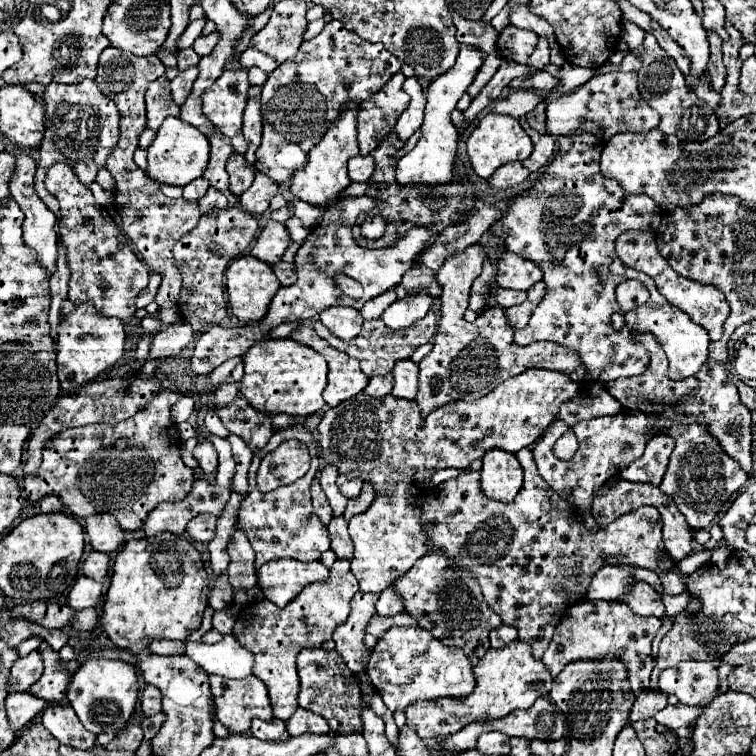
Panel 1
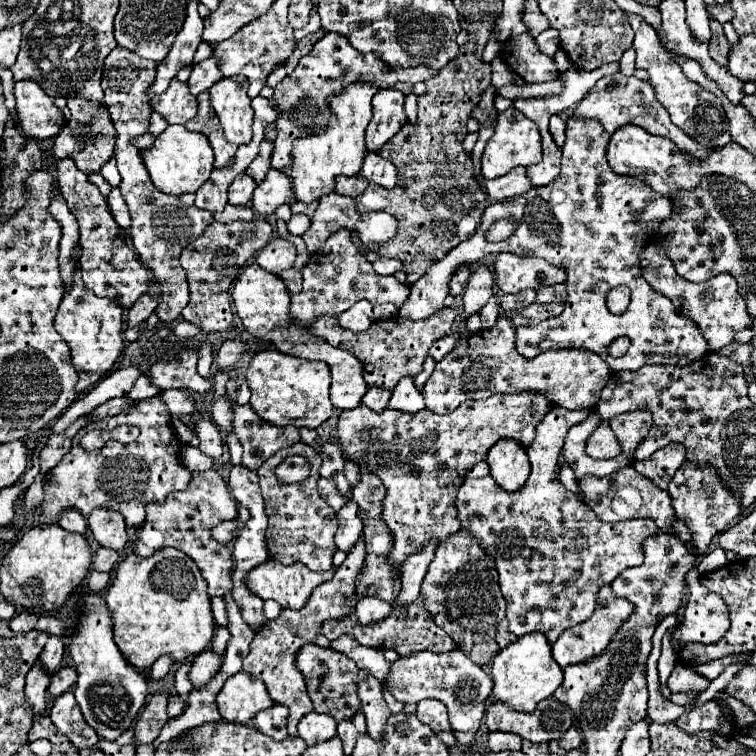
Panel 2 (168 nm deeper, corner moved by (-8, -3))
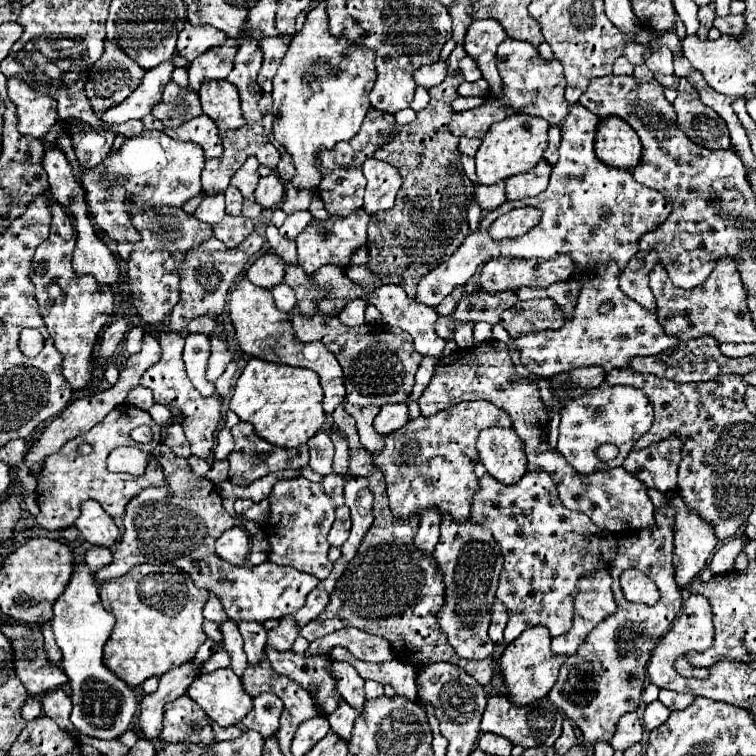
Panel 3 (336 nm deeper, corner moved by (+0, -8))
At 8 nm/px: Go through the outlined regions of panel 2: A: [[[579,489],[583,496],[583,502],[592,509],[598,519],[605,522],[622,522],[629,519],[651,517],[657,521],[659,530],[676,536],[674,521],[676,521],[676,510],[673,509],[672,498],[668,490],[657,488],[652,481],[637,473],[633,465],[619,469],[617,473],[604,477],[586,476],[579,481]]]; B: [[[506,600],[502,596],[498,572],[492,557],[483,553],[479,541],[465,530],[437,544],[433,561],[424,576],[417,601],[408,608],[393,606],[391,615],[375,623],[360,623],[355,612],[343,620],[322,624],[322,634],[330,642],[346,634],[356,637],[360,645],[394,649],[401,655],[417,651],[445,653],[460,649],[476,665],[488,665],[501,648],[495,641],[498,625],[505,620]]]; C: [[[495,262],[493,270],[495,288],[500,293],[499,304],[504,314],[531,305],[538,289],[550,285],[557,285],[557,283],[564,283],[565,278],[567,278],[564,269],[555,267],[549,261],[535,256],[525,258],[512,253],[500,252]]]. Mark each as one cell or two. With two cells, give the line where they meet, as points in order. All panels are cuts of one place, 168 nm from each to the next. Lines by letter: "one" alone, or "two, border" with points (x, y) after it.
A: one
B: two, border (420, 596), (426, 612), (457, 647)
C: two, border (535, 291), (524, 289), (517, 293), (500, 293)

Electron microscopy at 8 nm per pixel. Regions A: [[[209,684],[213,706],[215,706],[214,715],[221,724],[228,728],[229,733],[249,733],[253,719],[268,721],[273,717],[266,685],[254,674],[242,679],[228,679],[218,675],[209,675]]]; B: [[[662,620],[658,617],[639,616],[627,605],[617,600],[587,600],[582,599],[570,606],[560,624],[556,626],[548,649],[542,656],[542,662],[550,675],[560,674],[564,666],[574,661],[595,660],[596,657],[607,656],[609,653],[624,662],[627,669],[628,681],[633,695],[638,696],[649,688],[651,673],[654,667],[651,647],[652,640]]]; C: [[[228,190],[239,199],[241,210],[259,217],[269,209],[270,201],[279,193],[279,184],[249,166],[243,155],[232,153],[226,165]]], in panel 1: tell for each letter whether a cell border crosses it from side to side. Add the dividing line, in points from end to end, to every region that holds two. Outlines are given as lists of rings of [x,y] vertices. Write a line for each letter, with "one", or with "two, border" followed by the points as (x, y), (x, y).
A: one
B: one
C: two, border (256, 171), (253, 181), (238, 198)

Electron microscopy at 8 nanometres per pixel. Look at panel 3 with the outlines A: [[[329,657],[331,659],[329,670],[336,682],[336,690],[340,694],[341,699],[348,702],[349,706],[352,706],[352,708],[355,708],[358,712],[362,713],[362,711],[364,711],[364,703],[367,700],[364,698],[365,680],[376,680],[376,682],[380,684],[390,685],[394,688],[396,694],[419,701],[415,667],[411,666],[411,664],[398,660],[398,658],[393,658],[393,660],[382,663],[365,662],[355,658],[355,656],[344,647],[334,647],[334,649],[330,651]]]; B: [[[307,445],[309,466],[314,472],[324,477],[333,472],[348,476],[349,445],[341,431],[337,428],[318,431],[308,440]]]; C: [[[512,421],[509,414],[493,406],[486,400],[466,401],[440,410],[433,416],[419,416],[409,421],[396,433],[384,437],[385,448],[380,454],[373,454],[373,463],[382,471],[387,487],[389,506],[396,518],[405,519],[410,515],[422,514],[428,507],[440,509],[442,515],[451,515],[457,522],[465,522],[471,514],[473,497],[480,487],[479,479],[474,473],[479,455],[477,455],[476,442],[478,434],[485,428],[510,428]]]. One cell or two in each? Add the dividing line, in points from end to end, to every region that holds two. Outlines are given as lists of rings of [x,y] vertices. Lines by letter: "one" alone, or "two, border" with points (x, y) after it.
A: two, border (331, 661), (347, 661), (364, 680)
B: two, border (328, 431), (328, 436), (334, 447), (332, 458), (333, 471)
C: one

